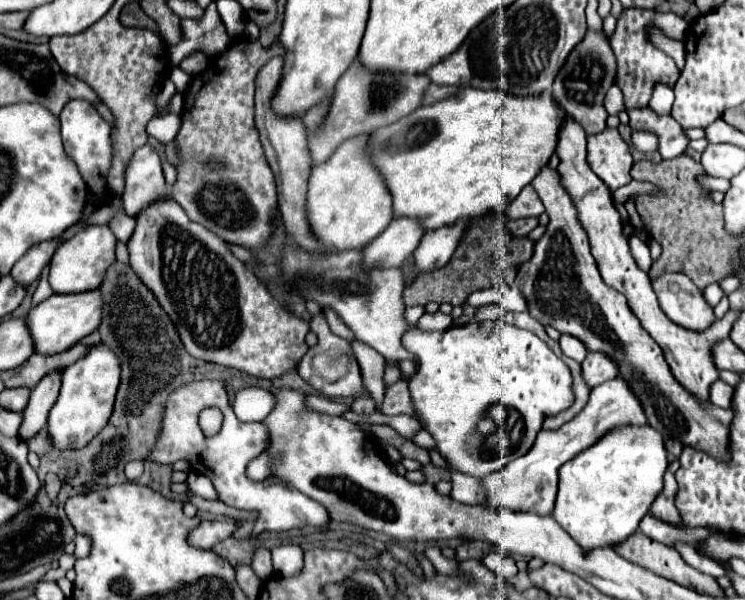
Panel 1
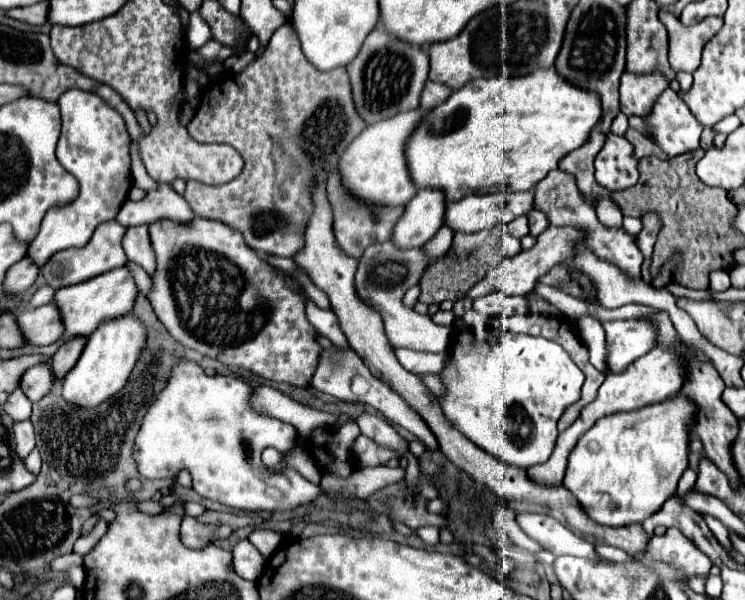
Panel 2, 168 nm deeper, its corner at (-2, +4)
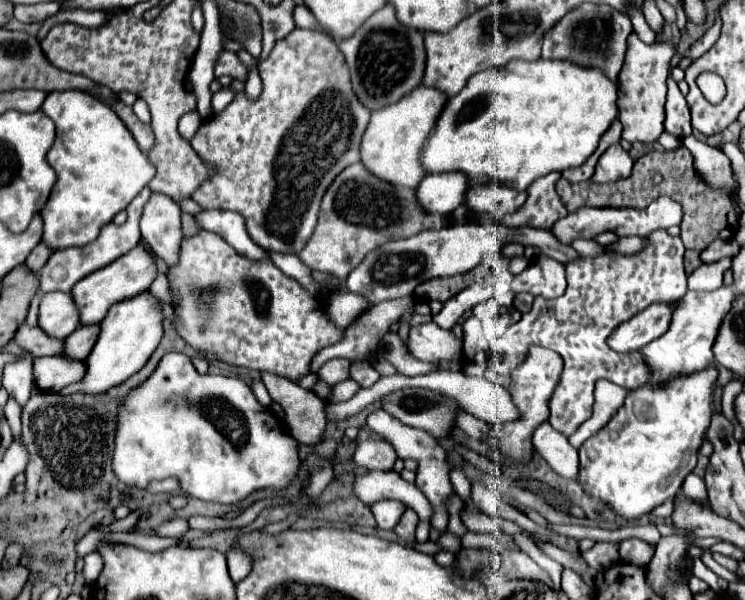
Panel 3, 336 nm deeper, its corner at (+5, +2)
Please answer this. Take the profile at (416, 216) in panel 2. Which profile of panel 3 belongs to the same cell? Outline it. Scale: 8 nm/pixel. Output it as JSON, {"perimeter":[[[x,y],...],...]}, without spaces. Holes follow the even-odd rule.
{"perimeter":[[[462,172],[428,174],[416,188],[416,200],[426,214],[446,216],[462,204],[466,190],[468,184]]]}

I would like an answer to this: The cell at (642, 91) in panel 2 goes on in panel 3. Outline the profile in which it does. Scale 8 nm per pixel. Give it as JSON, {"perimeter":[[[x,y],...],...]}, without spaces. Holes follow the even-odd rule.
{"perimeter":[[[636,34],[628,38],[628,52],[622,66],[622,72],[618,74],[618,118],[624,126],[622,138],[628,142],[654,142],[664,132],[664,102],[666,102],[666,78],[670,74],[670,62],[676,54],[676,46],[672,40],[656,40],[654,44],[644,44]]]}

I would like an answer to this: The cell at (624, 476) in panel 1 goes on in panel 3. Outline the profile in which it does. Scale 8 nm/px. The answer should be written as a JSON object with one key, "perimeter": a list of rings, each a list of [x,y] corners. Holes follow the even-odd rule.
{"perimeter":[[[710,364],[710,368],[702,372],[694,372],[690,376],[676,378],[668,382],[664,388],[652,388],[642,386],[634,392],[626,394],[626,400],[622,408],[610,418],[606,428],[600,428],[590,440],[586,440],[578,452],[580,452],[580,472],[578,482],[582,484],[584,492],[600,502],[604,502],[608,508],[612,508],[618,516],[626,520],[636,520],[640,516],[650,514],[656,506],[660,506],[666,500],[674,500],[680,492],[680,486],[684,478],[694,470],[698,448],[704,440],[704,432],[710,424],[712,416],[712,388],[716,382],[716,366]]]}

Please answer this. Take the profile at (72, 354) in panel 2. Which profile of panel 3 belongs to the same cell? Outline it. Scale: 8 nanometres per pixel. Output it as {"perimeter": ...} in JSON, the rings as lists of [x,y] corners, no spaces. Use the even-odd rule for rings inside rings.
{"perimeter":[[[78,326],[72,332],[72,336],[68,336],[64,340],[66,348],[62,348],[62,356],[72,358],[72,360],[84,360],[96,342],[98,330],[100,330],[100,326]]]}

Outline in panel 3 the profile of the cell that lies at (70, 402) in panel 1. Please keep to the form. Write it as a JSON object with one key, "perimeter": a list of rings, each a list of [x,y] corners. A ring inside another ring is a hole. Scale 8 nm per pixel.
{"perimeter":[[[148,290],[130,298],[130,300],[114,304],[110,308],[110,312],[106,314],[106,318],[100,322],[98,340],[96,340],[90,356],[84,360],[84,364],[86,364],[84,378],[76,384],[62,388],[60,390],[62,395],[67,396],[76,394],[76,392],[104,394],[110,388],[128,380],[132,374],[136,374],[148,362],[148,358],[152,356],[152,352],[156,350],[156,346],[162,338],[164,316],[156,308],[156,304],[158,304],[156,296],[152,296]]]}

